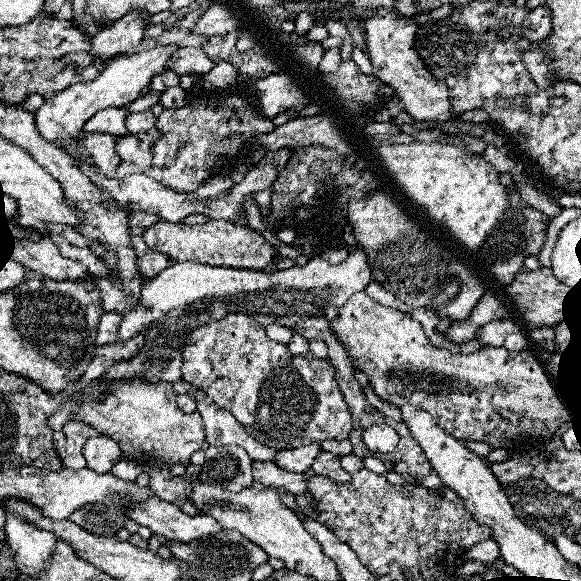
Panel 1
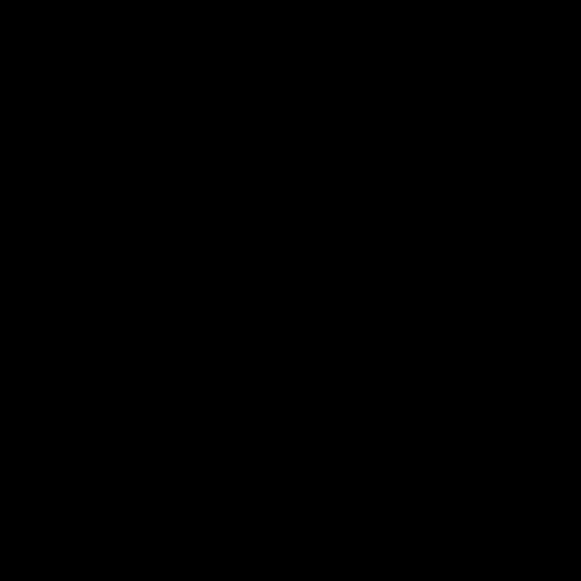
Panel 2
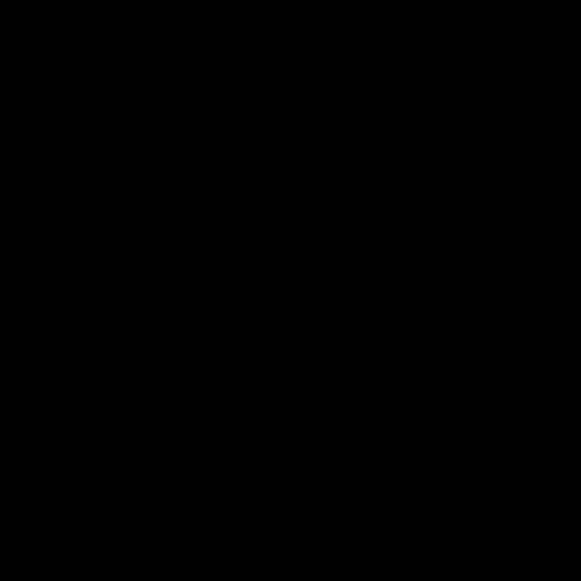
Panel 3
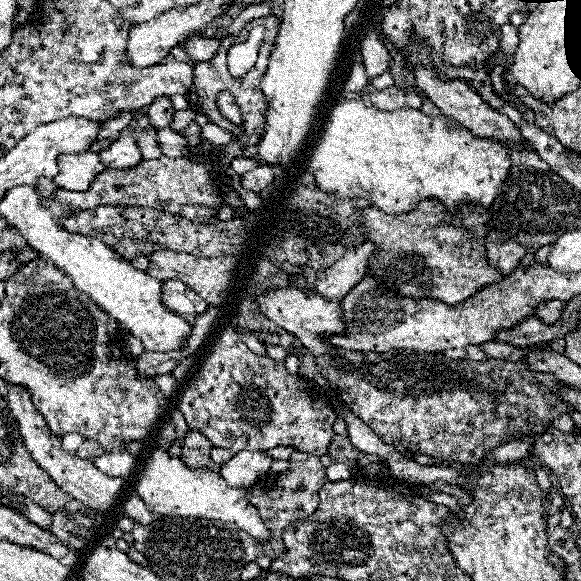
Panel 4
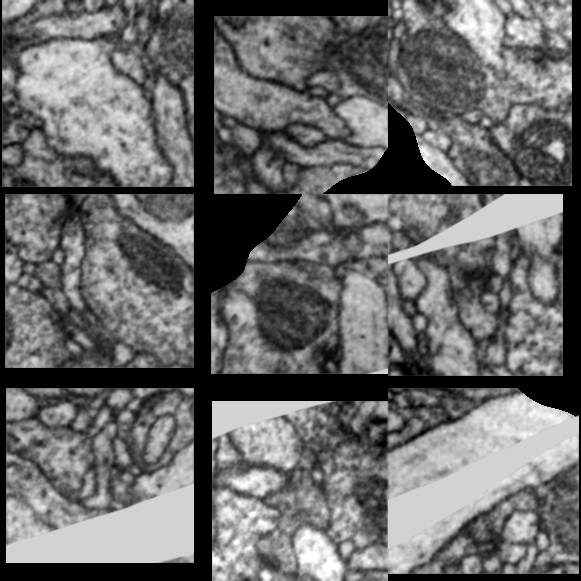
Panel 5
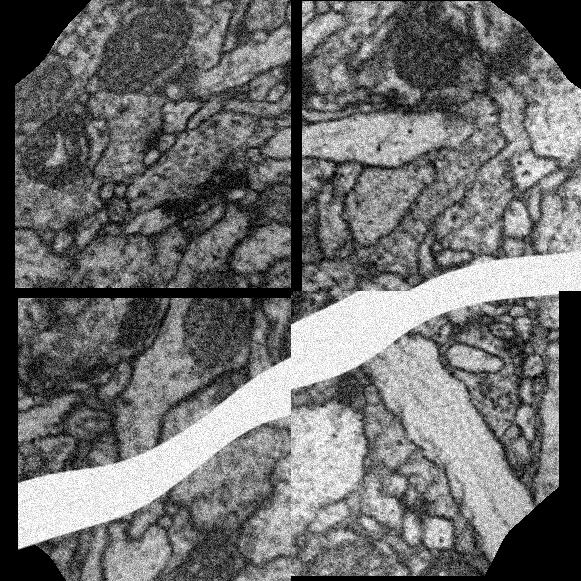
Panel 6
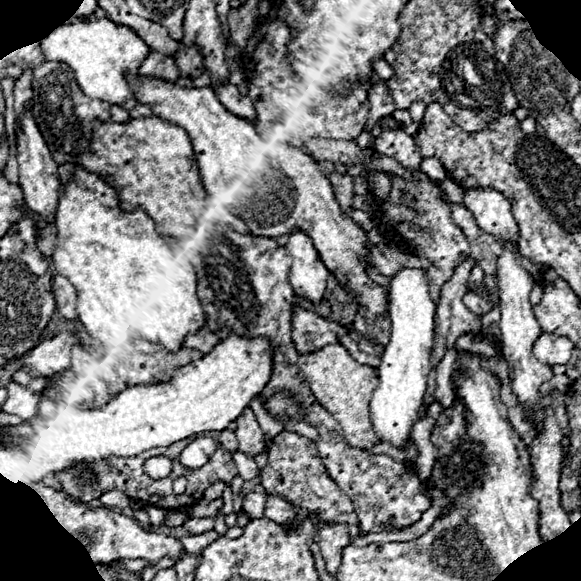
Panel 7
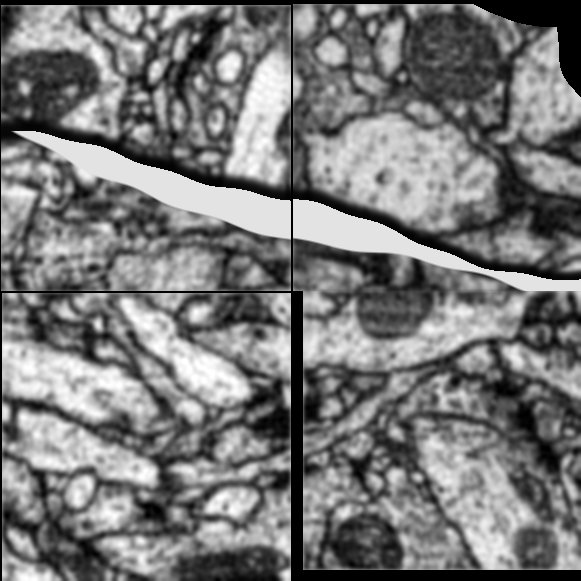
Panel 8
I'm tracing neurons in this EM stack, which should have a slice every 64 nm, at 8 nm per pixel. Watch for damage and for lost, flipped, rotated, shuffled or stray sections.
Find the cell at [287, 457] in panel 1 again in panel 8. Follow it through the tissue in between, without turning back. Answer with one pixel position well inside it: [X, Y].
[239, 502]

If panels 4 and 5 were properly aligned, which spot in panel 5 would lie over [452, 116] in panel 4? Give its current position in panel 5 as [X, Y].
[156, 106]

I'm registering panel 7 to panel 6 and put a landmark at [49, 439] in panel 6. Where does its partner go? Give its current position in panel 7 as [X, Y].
[180, 14]

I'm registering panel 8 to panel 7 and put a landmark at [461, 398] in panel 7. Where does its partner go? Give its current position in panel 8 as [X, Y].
[100, 368]

